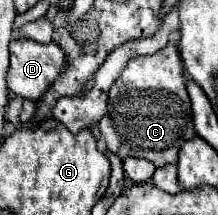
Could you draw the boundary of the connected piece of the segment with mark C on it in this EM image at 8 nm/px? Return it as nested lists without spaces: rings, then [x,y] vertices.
[[[175,44],[151,56],[137,56],[129,60],[123,74],[109,90],[109,114],[99,122],[101,136],[107,150],[121,160],[127,156],[145,158],[157,168],[175,164],[183,142],[195,136],[191,100],[183,78],[183,62]]]

